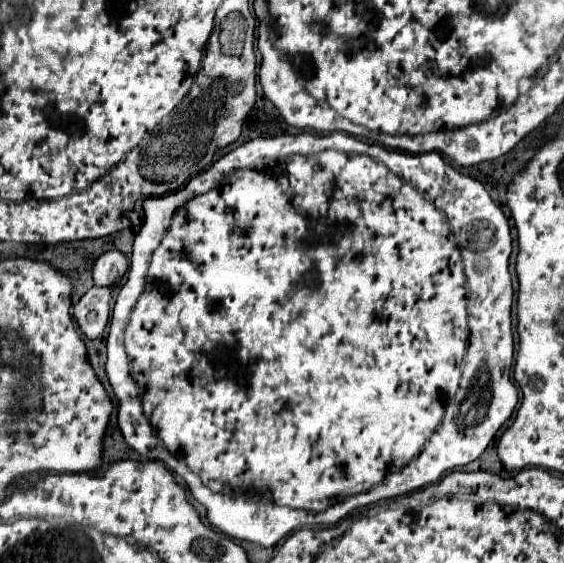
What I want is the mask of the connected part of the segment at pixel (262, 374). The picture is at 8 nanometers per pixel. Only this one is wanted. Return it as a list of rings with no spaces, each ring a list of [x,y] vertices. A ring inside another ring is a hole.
[[[300,132],[298,134],[284,134],[277,135],[272,137],[257,137],[251,141],[248,141],[236,149],[232,149],[230,153],[226,153],[224,157],[220,157],[208,171],[204,171],[204,173],[200,173],[200,175],[196,175],[184,189],[180,189],[180,191],[176,191],[176,193],[170,193],[170,195],[164,195],[164,197],[148,197],[146,201],[144,201],[144,215],[146,215],[146,219],[144,219],[144,225],[142,225],[142,229],[138,231],[138,235],[136,235],[136,241],[134,241],[134,249],[132,249],[132,263],[130,263],[130,271],[128,271],[128,279],[126,279],[126,283],[124,283],[124,287],[120,289],[120,293],[118,293],[118,299],[116,299],[116,305],[114,305],[114,311],[112,311],[112,321],[110,321],[110,333],[108,333],[108,361],[106,361],[106,373],[108,373],[108,379],[110,379],[110,385],[112,385],[112,389],[114,389],[114,395],[116,395],[116,399],[118,399],[118,425],[120,425],[120,431],[122,431],[122,435],[124,435],[124,439],[126,439],[126,443],[138,453],[138,455],[142,455],[142,457],[150,457],[150,459],[160,459],[170,471],[174,471],[176,475],[180,475],[184,481],[186,481],[186,485],[188,485],[188,489],[190,489],[190,493],[194,495],[194,499],[198,501],[198,503],[202,503],[204,507],[206,507],[206,519],[208,519],[208,523],[212,525],[212,527],[216,527],[218,531],[222,531],[224,535],[228,535],[228,537],[234,537],[234,539],[240,539],[240,541],[250,541],[250,543],[258,543],[258,545],[262,545],[262,547],[274,547],[282,537],[286,537],[290,531],[294,531],[294,529],[298,529],[298,527],[308,527],[308,525],[334,525],[334,523],[338,523],[341,519],[345,519],[346,516],[350,515],[353,511],[359,508],[363,508],[368,506],[368,504],[378,502],[383,499],[392,499],[398,497],[398,495],[404,495],[404,493],[410,493],[410,491],[414,491],[414,489],[420,489],[420,487],[426,487],[426,485],[430,485],[430,483],[436,483],[438,481],[438,477],[442,477],[442,473],[444,471],[448,471],[448,469],[454,469],[454,467],[462,467],[462,465],[468,465],[470,461],[474,461],[474,459],[478,459],[482,453],[484,453],[484,449],[488,447],[488,443],[494,439],[494,435],[496,435],[496,431],[510,419],[510,415],[512,415],[512,411],[514,411],[514,407],[516,407],[516,403],[518,403],[518,391],[516,391],[516,385],[510,381],[510,369],[512,369],[512,359],[514,359],[514,337],[512,337],[512,317],[510,317],[510,307],[512,307],[512,299],[514,299],[514,291],[512,291],[512,283],[510,283],[510,271],[508,271],[508,257],[510,257],[510,227],[508,227],[508,221],[506,221],[506,217],[502,215],[502,211],[492,203],[492,199],[490,199],[490,195],[488,195],[488,191],[484,189],[484,185],[480,183],[480,181],[476,181],[476,179],[472,179],[472,177],[466,177],[466,175],[460,175],[460,173],[456,173],[456,169],[452,169],[442,157],[440,157],[439,153],[436,152],[428,152],[422,154],[408,154],[408,153],[400,153],[400,151],[394,151],[394,149],[386,149],[386,147],[380,147],[380,145],[370,145],[370,143],[364,143],[364,141],[360,141],[360,139],[356,139],[356,137],[350,137],[350,135],[344,135],[344,133],[330,133],[330,135],[316,135],[316,133],[312,132]],[[240,349],[248,349],[248,363],[242,363],[242,359],[240,359],[240,355],[238,355],[238,351]],[[210,481],[218,481],[220,485],[222,485],[222,493],[224,493],[224,489],[226,489],[226,493],[230,493],[230,495],[222,495],[222,493],[214,493],[214,491],[210,491],[204,483],[210,483]],[[232,495],[240,495],[240,497],[250,497],[250,499],[268,499],[268,503],[264,505],[264,503],[254,503],[254,501],[246,501],[246,499],[240,499],[240,497],[232,497]]]

